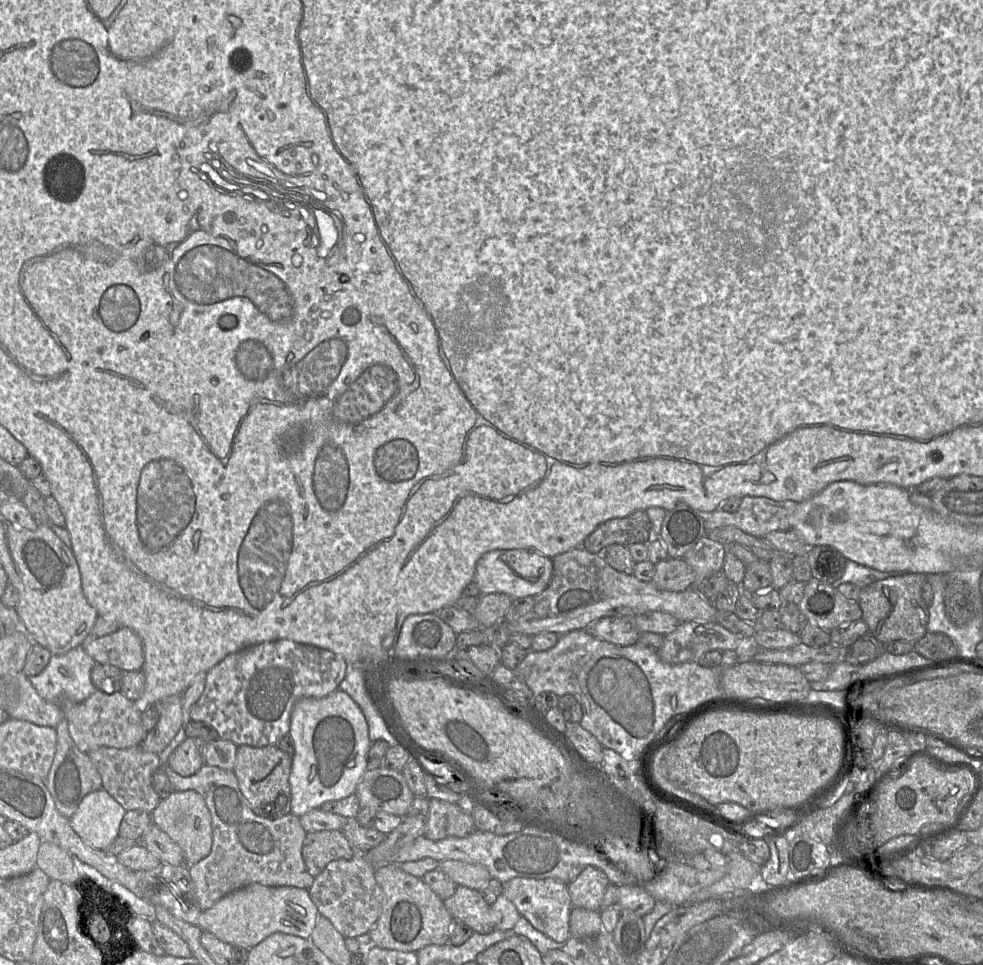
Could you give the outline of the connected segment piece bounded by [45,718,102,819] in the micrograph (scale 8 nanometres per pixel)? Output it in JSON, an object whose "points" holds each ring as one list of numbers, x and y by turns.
{"points":[[66,718,60,721,55,729,57,734,56,751,45,782,56,809,61,815,69,819,87,794,102,788,102,782,99,772,87,753,81,752,72,740]]}

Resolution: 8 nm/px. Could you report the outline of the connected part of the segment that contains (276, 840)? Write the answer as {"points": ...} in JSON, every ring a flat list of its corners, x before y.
{"points":[[204,764,190,777,182,777,167,765,162,765,175,792,193,790,204,799,211,815,212,848,209,855,189,867,194,884,194,902,201,911,208,910,226,895,253,883,270,887,297,887,309,889,315,878,309,874,302,858,302,845,307,832,300,824,299,817,289,813,281,818,269,820,260,817,251,810,243,796,234,771]]}

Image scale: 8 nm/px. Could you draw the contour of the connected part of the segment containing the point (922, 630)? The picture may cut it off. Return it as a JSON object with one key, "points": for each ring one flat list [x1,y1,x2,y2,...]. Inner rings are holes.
{"points":[[904,573,862,587,858,599,862,620,877,641,882,644,893,641,914,644,928,632,928,605,921,597,921,586,925,581,927,574]]}

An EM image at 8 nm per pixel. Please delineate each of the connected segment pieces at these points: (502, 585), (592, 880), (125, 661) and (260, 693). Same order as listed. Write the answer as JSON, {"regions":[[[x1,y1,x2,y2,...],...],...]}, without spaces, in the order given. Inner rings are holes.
{"regions":[[[502,549,487,552,478,560,474,581,481,595,504,593,512,599,535,596,549,584,553,574,552,559,534,550]],[[586,866,577,878,567,885,572,906,600,912,600,905,609,884,609,879,602,870]],[[127,627,102,637,89,635,81,645,96,663,110,664,124,672,139,671,144,664,142,640]],[[289,639,249,646,227,655,207,672,203,693,191,708,190,719,211,725,220,739,229,740,237,746,275,746,289,733,294,704,302,698,323,698,337,690,346,669,347,662,332,651]]]}

